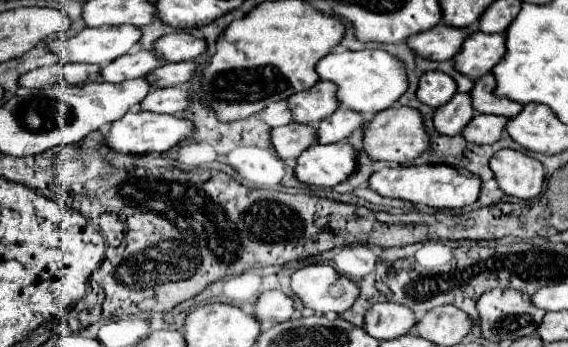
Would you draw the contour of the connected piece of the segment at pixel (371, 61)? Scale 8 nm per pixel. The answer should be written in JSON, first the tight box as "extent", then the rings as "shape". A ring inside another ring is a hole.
{"extent":[317,50,409,114],"shape":[[[347,50],[341,54],[327,54],[323,60],[319,60],[317,72],[321,80],[331,80],[339,86],[337,98],[343,106],[361,114],[377,114],[391,108],[409,88],[405,64],[385,50]]]}

